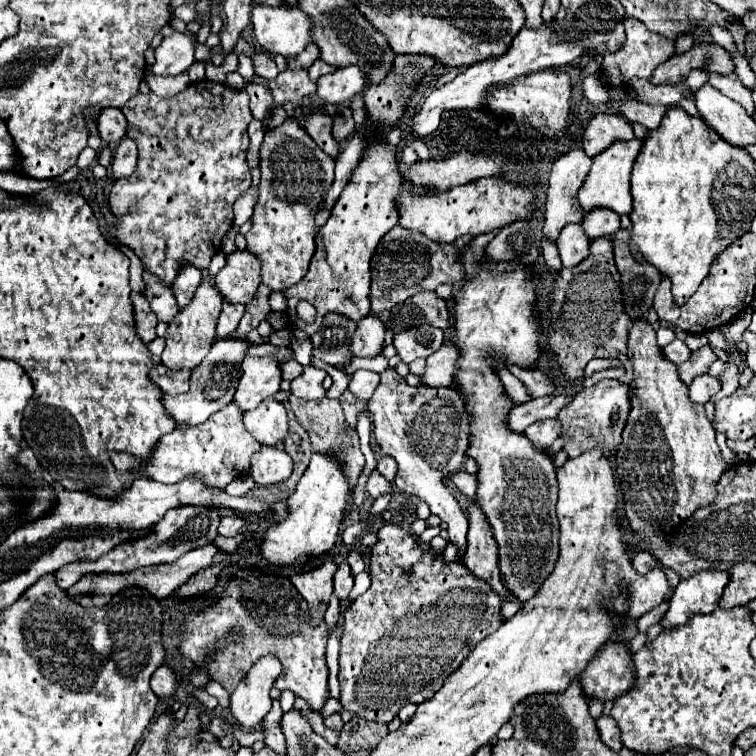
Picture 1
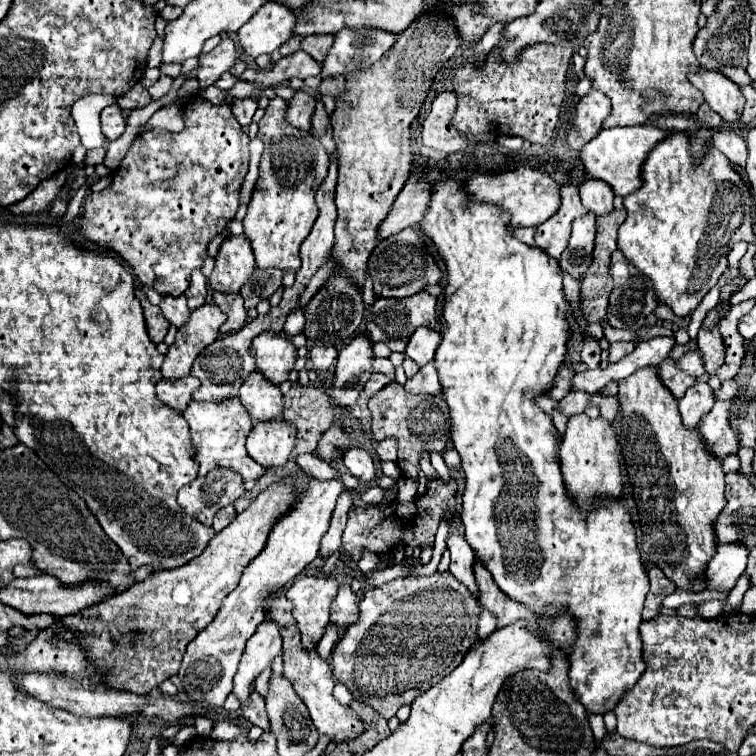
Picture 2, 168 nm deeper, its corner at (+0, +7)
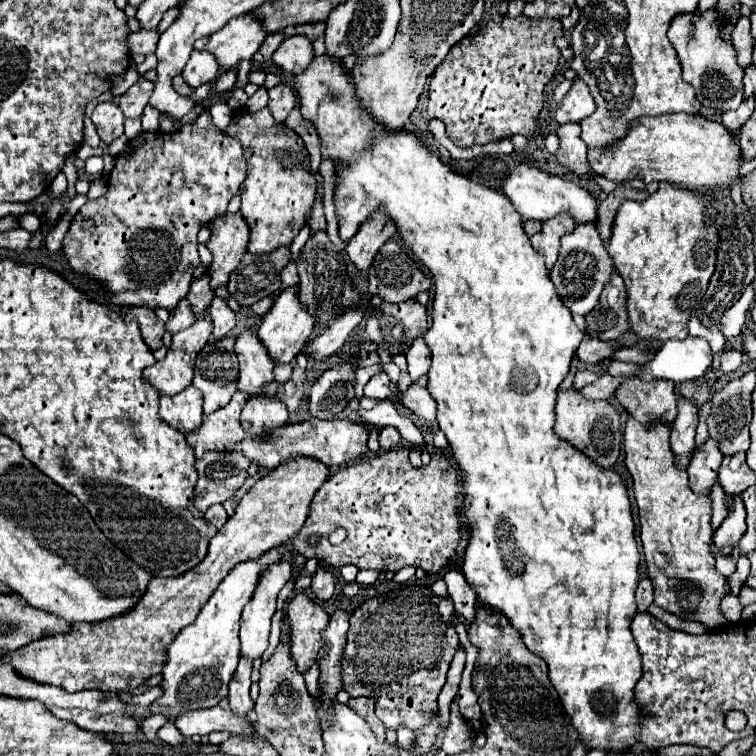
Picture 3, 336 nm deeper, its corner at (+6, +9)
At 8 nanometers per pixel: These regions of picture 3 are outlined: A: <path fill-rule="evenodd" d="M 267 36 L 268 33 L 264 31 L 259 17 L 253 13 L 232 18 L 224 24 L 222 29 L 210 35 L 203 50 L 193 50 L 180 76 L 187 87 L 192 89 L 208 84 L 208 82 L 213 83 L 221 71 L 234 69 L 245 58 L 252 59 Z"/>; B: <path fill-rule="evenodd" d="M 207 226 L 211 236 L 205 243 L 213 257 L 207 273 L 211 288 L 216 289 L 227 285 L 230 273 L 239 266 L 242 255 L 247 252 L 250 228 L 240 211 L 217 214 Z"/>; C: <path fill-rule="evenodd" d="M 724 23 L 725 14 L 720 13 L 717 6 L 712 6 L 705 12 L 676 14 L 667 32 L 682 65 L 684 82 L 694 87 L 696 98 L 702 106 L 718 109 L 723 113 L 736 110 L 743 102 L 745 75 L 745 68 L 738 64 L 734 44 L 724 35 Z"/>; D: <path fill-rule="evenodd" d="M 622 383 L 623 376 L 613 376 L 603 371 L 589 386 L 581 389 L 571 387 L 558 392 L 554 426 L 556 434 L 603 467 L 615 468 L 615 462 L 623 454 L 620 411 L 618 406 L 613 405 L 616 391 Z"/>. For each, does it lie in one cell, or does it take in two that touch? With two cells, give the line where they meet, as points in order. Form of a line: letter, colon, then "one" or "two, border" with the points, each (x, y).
A: two, border (203, 50), (205, 49), (215, 57), (215, 62), (220, 71)
B: one
C: one
D: two, border (581, 389), (580, 391), (586, 397), (592, 399), (603, 398), (612, 402)

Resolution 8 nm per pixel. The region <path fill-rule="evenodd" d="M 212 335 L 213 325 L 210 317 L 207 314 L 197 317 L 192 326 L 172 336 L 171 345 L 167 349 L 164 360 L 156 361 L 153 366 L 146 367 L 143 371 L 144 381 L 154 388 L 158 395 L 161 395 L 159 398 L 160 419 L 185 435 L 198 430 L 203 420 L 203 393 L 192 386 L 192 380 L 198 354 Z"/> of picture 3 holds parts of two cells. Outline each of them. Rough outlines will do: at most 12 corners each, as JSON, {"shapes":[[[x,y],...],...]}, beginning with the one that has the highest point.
{"shapes":[[[207,314],[172,336],[164,360],[143,371],[161,396],[192,385],[212,335]],[[190,385],[159,398],[160,419],[188,435],[203,420],[203,393]]]}

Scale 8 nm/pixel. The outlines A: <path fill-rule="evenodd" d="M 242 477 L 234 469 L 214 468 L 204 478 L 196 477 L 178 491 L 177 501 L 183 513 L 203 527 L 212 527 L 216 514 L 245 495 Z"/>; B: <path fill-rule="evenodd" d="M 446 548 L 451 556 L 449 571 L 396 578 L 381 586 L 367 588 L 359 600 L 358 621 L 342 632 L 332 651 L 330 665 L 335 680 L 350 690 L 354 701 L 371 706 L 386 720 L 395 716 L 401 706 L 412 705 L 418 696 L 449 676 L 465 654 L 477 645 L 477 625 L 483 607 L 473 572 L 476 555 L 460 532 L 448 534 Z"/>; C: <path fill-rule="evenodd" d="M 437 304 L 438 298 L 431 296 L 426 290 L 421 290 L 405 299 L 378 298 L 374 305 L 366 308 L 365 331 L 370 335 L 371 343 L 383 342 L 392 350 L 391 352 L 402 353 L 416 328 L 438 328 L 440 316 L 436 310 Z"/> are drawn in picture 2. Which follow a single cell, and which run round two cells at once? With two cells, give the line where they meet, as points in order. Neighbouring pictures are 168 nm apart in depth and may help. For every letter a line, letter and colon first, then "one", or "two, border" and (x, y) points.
A: one
B: two, border (449, 570), (473, 595), (478, 597)
C: one

